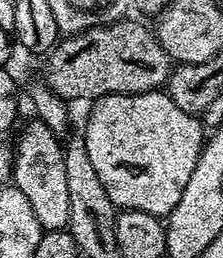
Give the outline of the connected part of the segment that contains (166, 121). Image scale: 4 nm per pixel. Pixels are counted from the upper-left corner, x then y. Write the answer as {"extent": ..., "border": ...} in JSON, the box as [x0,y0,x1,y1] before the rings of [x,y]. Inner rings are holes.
{"extent":[82,92,206,220],"border":[[[149,92],[147,94],[107,94],[91,103],[88,123],[84,126],[82,137],[86,152],[90,152],[90,161],[94,163],[94,172],[106,188],[106,196],[120,210],[137,210],[164,220],[178,204],[190,176],[200,159],[200,151],[206,141],[206,130],[200,127],[201,119],[195,114],[182,112],[167,92]]]}

